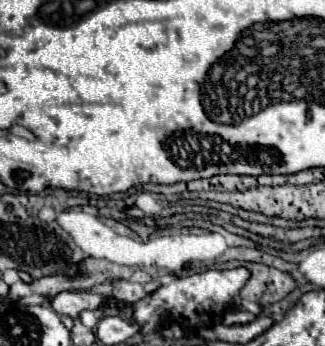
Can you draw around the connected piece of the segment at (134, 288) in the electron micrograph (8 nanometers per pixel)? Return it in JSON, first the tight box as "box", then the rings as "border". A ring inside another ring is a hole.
{"box":[111,279,159,303],"border":[[[117,279],[117,281],[111,281],[111,299],[117,299],[121,303],[137,303],[139,299],[143,299],[147,293],[155,291],[159,287],[159,283],[131,283],[131,281],[123,281],[123,279]]]}

